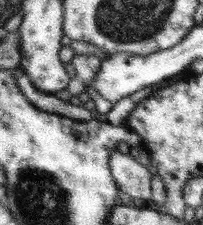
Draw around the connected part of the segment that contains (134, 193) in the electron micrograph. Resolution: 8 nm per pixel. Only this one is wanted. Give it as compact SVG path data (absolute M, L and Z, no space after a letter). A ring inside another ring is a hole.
M117 149L112 152L109 164L119 191L136 199L152 199L153 175L144 164Z

